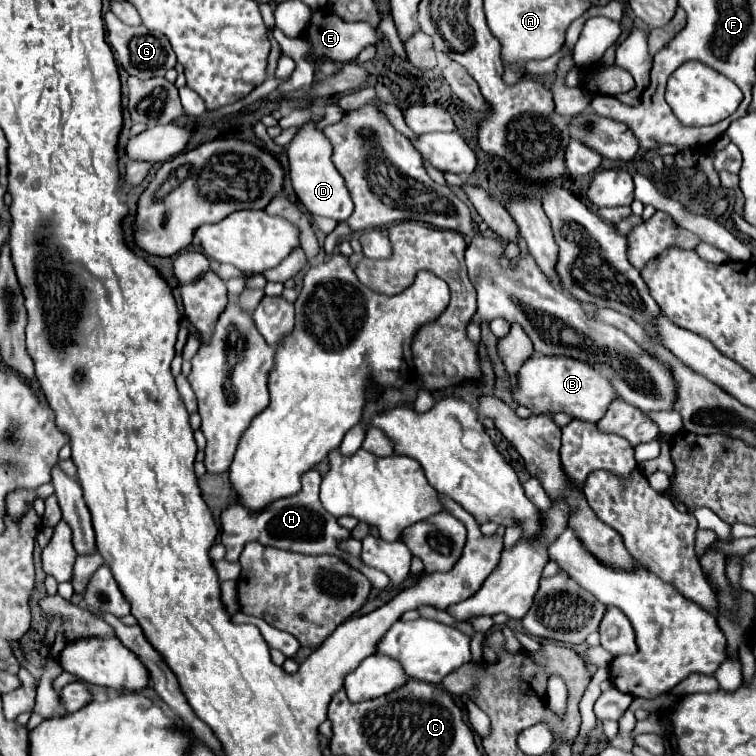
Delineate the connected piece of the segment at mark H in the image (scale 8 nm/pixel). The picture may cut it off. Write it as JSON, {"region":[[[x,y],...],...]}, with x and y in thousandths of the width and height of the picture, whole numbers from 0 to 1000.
{"region":[[[410,620],[405,626],[399,626],[399,647],[386,655],[386,657],[376,657],[368,660],[362,665],[357,665],[354,671],[344,673],[344,676],[328,676],[328,671],[323,671],[317,663],[304,665],[294,679],[291,679],[291,716],[299,724],[299,742],[315,742],[320,726],[325,718],[331,716],[341,716],[347,721],[357,721],[357,724],[368,724],[368,726],[378,726],[378,729],[389,729],[389,731],[402,731],[402,734],[423,734],[423,731],[442,731],[452,739],[458,739],[466,750],[471,750],[474,755],[479,755],[489,771],[495,774],[495,779],[505,782],[511,779],[511,774],[516,771],[513,761],[489,750],[481,750],[474,737],[458,734],[455,729],[447,726],[447,718],[452,713],[463,710],[463,702],[452,700],[444,692],[444,684],[437,681],[423,660],[421,660],[421,649],[423,649],[423,626],[418,620]]]}

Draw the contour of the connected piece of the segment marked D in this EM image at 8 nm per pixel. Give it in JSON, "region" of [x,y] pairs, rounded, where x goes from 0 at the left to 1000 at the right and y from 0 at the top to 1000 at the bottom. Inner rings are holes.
{"region":[[[407,163],[407,165],[397,168],[397,173],[392,176],[392,181],[386,184],[386,189],[381,194],[384,237],[392,250],[394,263],[413,284],[437,287],[444,295],[452,295],[452,292],[458,292],[458,287],[466,284],[468,274],[466,274],[463,255],[455,245],[455,237],[447,229],[447,224],[442,221],[437,208],[439,208],[439,192],[437,192],[437,187],[431,187],[429,176],[418,171],[418,163]]]}

